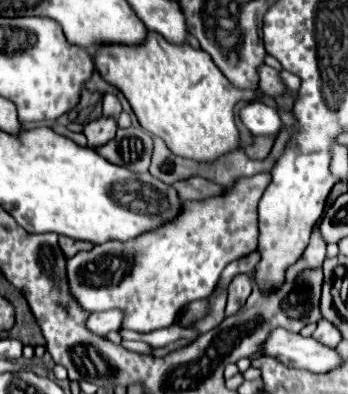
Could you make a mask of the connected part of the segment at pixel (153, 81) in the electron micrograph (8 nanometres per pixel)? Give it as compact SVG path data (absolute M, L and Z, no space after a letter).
M150 31L148 43L144 43L144 47L100 47L94 61L100 75L124 93L140 125L154 137L160 137L174 155L198 163L212 163L218 157L240 149L240 131L234 123L234 105L238 101L250 101L254 91L234 87L212 63L206 51L194 49L190 45L172 47L172 43L168 43L162 35Z

